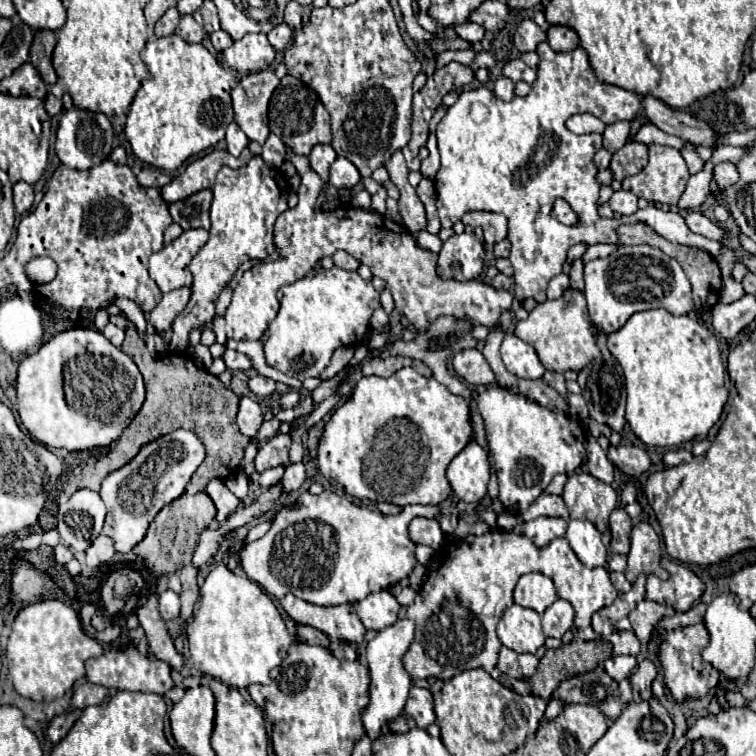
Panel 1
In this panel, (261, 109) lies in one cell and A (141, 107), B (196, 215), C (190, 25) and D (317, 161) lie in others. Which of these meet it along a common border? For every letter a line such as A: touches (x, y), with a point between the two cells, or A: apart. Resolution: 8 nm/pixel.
A: touches (231, 99)
B: apart
C: apart
D: apart

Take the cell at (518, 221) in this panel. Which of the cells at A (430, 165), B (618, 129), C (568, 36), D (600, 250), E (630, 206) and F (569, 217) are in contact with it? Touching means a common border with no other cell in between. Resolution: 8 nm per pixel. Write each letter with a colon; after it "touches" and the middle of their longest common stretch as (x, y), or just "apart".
A: touches (439, 157)
B: touches (618, 121)
C: touches (560, 51)
D: touches (602, 243)
E: touches (630, 214)
F: touches (571, 208)

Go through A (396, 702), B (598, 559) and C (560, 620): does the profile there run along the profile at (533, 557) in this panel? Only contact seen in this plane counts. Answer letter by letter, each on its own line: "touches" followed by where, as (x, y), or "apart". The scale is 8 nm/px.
A: touches (409, 647)
B: touches (579, 558)
C: touches (571, 606)

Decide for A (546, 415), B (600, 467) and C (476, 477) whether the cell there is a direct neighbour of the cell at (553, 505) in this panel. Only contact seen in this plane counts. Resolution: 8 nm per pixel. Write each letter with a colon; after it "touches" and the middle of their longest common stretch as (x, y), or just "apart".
A: touches (532, 502)
B: apart
C: apart

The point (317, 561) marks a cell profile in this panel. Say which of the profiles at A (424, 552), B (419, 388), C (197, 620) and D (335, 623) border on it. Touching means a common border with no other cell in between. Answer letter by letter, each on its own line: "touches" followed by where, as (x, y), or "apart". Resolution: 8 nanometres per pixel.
A: touches (414, 554)
B: touches (421, 504)
C: touches (257, 584)
D: touches (313, 603)

